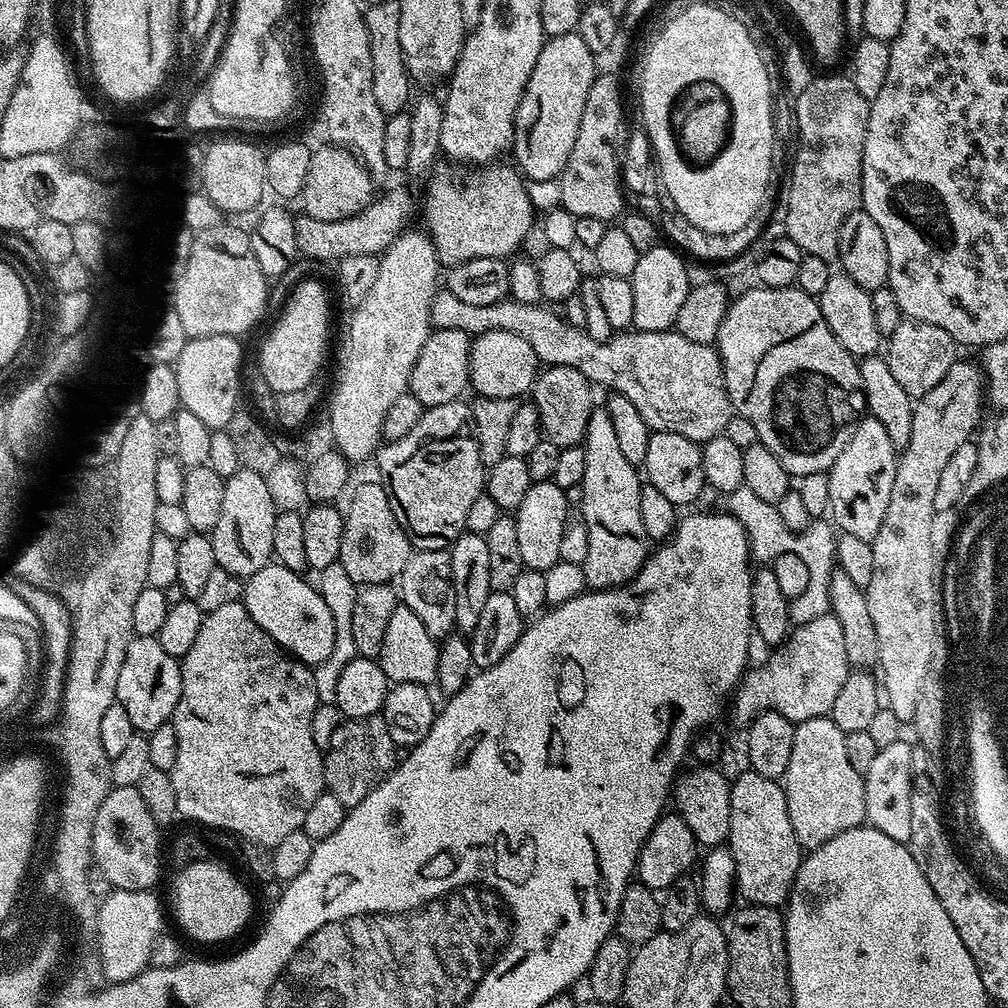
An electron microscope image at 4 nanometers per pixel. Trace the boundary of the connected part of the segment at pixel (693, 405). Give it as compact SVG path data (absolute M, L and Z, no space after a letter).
M437 291L430 306L433 329L462 330L475 338L490 330L510 330L518 338L526 338L534 349L537 361L544 366L574 366L593 385L612 388L615 395L630 398L642 414L642 422L652 432L673 432L690 438L695 444L721 435L734 409L724 381L720 353L712 344L690 342L675 330L667 332L617 331L608 341L596 342L583 328L568 323L563 315L551 312L540 304L527 304L511 298L490 306L474 306L462 302L458 294Z

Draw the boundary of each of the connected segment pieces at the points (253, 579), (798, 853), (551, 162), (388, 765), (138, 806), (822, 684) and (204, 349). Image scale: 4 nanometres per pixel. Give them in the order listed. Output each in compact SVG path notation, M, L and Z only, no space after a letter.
M270 562L243 581L242 602L250 618L254 618L254 622L258 622L258 626L262 626L262 630L266 630L289 656L315 666L330 658L330 650L334 650L336 641L336 627L334 614L330 614L330 606L326 606L319 587L315 583L307 584L304 578L301 573Z
M744 770L737 780L731 781L730 794L730 826L726 847L732 853L736 875L734 888L750 904L761 904L771 908L780 908L792 893L796 875L802 863L802 849L794 834L794 826L790 826L790 810L786 810L786 794L780 780L762 778L762 774Z
M576 31L551 37L542 54L538 54L522 102L518 102L510 149L511 155L516 155L515 167L529 181L555 180L566 166L566 158L574 150L574 138L578 138L578 122L582 122L586 94L590 94L590 86L598 74L596 60L597 53L586 47Z
M383 715L361 720L341 719L338 730L330 737L330 746L323 753L325 789L342 802L345 810L358 806L358 802L362 802L362 798L366 798L366 794L378 787L396 767L396 746Z
M113 787L102 806L98 806L92 843L95 867L110 878L113 889L146 892L157 887L156 879L160 876L160 832L154 818L150 818L150 810L146 810L146 802L142 802L139 787Z
M827 614L812 622L797 624L788 639L769 652L772 653L761 668L752 666L745 671L730 704L733 718L741 726L747 726L759 712L777 712L794 722L829 715L850 671L846 637L838 618Z
M194 336L187 342L175 362L178 378L178 398L181 408L190 410L213 430L227 429L230 418L238 410L242 396L242 369L245 367L244 348L234 336Z

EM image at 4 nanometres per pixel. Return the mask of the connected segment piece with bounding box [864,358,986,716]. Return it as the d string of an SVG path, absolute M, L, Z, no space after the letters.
M957 358L950 370L946 370L946 378L942 378L942 382L934 386L934 390L915 401L910 422L910 442L906 442L896 462L894 490L890 490L890 506L886 506L886 518L882 518L882 526L870 542L874 550L874 574L864 597L866 606L870 606L870 619L874 621L874 630L878 634L878 676L882 681L882 696L887 708L894 712L900 711L900 716L913 714L912 703L922 690L921 681L924 669L927 668L932 637L938 633L936 623L940 620L942 588L932 588L938 579L938 559L934 554L933 543L930 542L930 524L937 512L934 494L938 490L942 469L954 455L954 450L969 443L979 429L982 423L980 411L983 408L986 408L984 373L979 363L972 361L971 364L964 358Z

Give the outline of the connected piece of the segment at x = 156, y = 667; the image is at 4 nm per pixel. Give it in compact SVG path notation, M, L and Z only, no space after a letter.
M133 635L126 650L126 658L122 662L122 670L118 674L116 703L122 706L122 710L126 710L137 733L147 734L158 726L169 723L181 694L180 660L166 654L156 637Z

